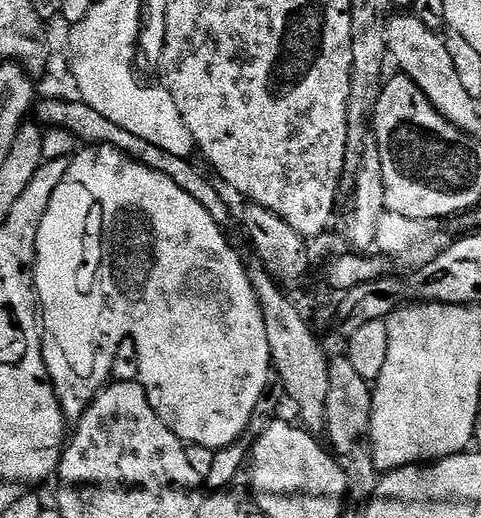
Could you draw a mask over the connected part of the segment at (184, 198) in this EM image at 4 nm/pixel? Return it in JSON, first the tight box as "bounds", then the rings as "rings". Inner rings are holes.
{"bounds":[35,146,273,451],"rings":[[[87,146],[86,148],[80,149],[78,153],[71,158],[69,172],[65,172],[65,180],[61,180],[61,184],[57,184],[57,192],[53,192],[53,200],[49,200],[49,209],[45,212],[45,220],[41,220],[41,232],[37,232],[37,248],[35,249],[35,293],[37,295],[38,305],[41,307],[43,359],[45,360],[45,368],[49,372],[51,383],[55,389],[55,395],[63,409],[64,418],[68,420],[79,419],[87,410],[87,405],[98,396],[99,391],[112,381],[111,369],[113,368],[114,357],[117,356],[118,345],[121,344],[123,338],[129,336],[134,340],[137,348],[137,356],[140,357],[140,374],[138,381],[143,383],[145,392],[149,396],[149,404],[153,404],[153,412],[157,412],[157,416],[161,416],[161,420],[184,442],[184,444],[195,444],[201,439],[202,446],[217,451],[221,448],[225,448],[229,444],[240,441],[240,439],[244,437],[243,433],[245,435],[248,433],[249,427],[255,417],[257,400],[261,400],[261,396],[265,392],[266,381],[273,377],[273,367],[271,364],[271,353],[269,352],[269,340],[265,337],[265,316],[261,316],[261,304],[257,300],[257,292],[253,292],[253,284],[247,275],[244,259],[239,259],[238,252],[227,243],[227,238],[223,235],[223,229],[224,227],[213,220],[213,216],[204,206],[197,204],[197,200],[193,200],[193,196],[189,196],[189,192],[184,192],[182,188],[177,188],[177,184],[173,180],[169,180],[169,176],[165,176],[161,172],[149,168],[144,162],[137,162],[134,158],[128,158],[127,155],[122,154],[120,150],[116,150],[114,146]],[[95,258],[103,259],[95,266]],[[107,310],[111,314],[116,313],[115,319],[113,319],[112,322],[107,319]]]}

